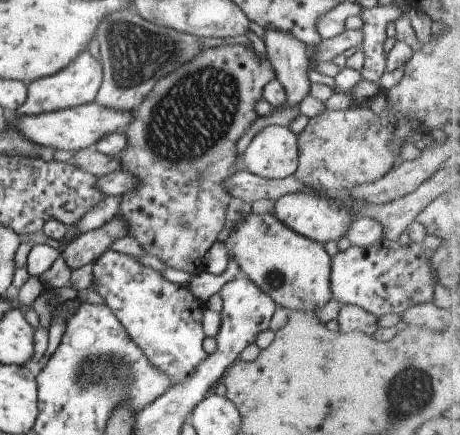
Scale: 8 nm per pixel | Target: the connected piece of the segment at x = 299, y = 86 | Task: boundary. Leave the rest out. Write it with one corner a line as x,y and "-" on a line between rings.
275,27
265,30
264,44
275,77
287,93
287,103
281,107
273,107
271,113
298,107
310,91
308,45

